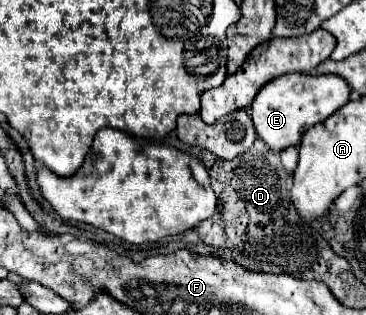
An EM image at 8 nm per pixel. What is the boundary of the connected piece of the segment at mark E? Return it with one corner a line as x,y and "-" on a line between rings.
335,75
281,77
279,81
267,85
263,93
257,93
255,101
251,103
251,119
255,123
257,135
267,143
271,151
279,153
289,147
299,147
303,133
341,109
349,101
349,93
349,85

